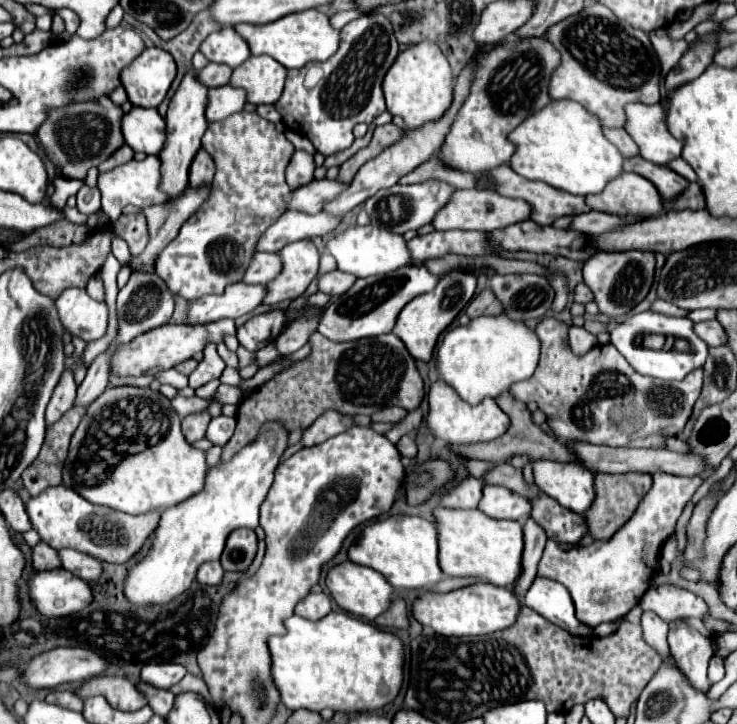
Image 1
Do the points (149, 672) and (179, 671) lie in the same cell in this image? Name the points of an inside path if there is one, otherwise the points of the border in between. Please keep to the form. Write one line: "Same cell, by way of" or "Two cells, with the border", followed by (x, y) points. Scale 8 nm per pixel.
Same cell, by way of (177, 669)

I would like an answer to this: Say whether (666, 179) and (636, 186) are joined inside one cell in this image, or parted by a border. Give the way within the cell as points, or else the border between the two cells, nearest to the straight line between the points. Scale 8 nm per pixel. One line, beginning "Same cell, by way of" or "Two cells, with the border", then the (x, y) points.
Two cells, with the border (623, 171), (636, 173), (651, 181), (662, 199)

